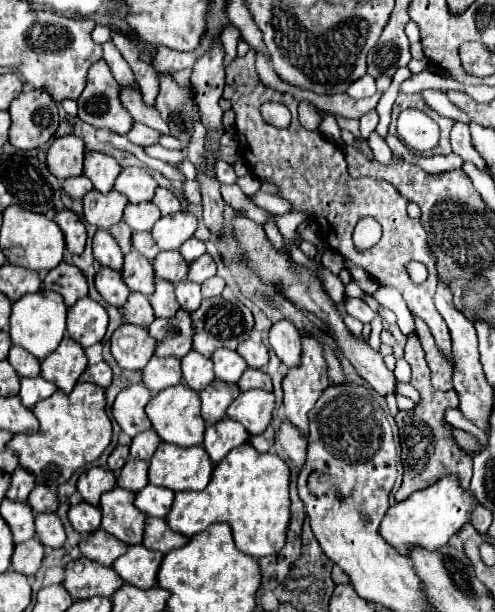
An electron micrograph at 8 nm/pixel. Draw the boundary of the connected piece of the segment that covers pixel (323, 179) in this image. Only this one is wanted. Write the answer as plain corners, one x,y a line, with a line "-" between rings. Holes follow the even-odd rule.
250,49
244,57
236,57
228,67
226,67
226,85
224,85
224,93
222,97
228,99
232,103
232,109
236,113
236,131
238,131
238,139
240,139
240,149
238,153
244,157
248,169
260,179
260,181
268,181
272,185
278,187
278,195
286,201
292,203
292,211
300,211
300,213
306,213
308,217
312,217
318,225
320,225
320,235
324,239
324,243
328,243
330,249
338,251
342,257
354,261
356,265
360,265
380,287
394,287
402,293
410,313
418,319
422,319
430,331
432,331
432,337
440,349
440,353
444,355
444,359
452,365
454,363
454,355
452,355
452,341
450,341
450,333
448,333
448,327
442,319
442,315
436,311
434,307
433,296
436,291
438,277
435,268
435,262
430,261
428,253
426,253
426,247
428,247
428,241
426,241
426,231
422,227
422,223
418,219
410,219
408,213
406,213
406,205
408,201
384,179
374,179
371,177
361,177
358,179
352,179
346,171
346,159
344,159
344,151
340,145
334,145
334,143
328,143
318,131
308,131
300,125
298,121
298,101
290,95
290,93
280,93
280,91
274,91
266,85
260,83
258,79
258,73
254,69
254,49
-
266,101
276,101
276,103
282,103
290,109
292,113
292,123
288,129
276,129
272,125
268,125
262,115
260,115
260,105
266,103
-
364,217
372,217
376,219
380,225
382,225
382,239
368,251
364,253
358,253
354,249
354,243
352,243
352,231
356,227
356,223
-
408,261
420,261
426,265
428,271
427,279
420,285
414,285
410,281
410,277
406,275
406,263

